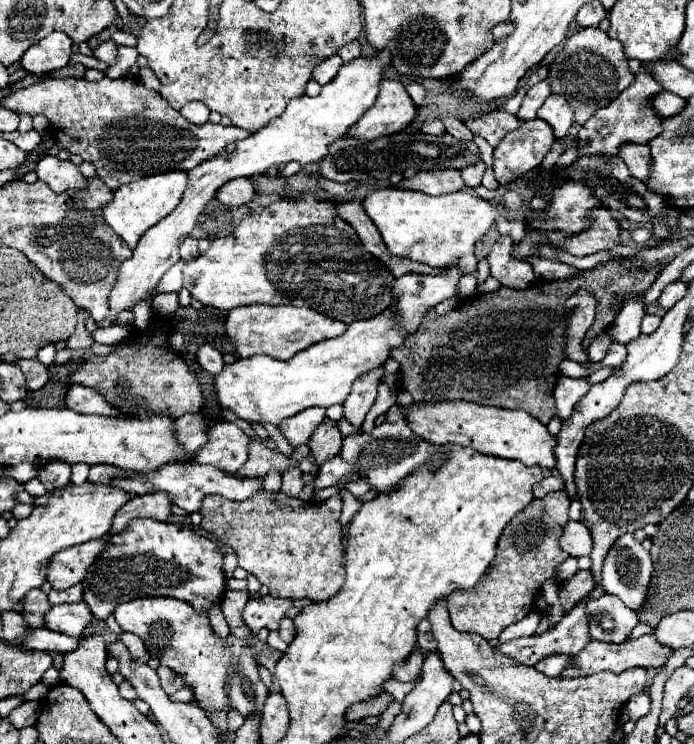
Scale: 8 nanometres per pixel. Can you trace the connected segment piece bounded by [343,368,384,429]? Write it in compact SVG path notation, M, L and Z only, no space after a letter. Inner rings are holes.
M377 368L367 373L367 377L361 377L359 381L355 381L349 397L345 399L343 407L345 407L345 419L355 427L361 429L367 411L371 409L375 397L377 397L377 385L384 371Z

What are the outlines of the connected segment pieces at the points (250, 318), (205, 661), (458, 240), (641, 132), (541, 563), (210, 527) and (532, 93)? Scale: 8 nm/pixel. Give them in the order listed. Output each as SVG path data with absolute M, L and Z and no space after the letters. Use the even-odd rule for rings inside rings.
M259 303L229 311L225 327L241 357L253 357L257 353L263 353L283 361L291 359L295 353L311 347L313 343L339 337L347 329L345 323L331 319L323 313L317 313L309 307L271 307L271 305L259 305Z
M143 597L119 605L113 615L123 631L139 635L151 655L161 655L165 667L183 675L185 685L195 691L195 703L199 707L219 711L229 705L225 681L231 667L231 655L225 647L225 639L215 637L205 613L199 613L191 605L171 597Z
M389 187L381 191L371 191L365 197L363 207L367 215L371 217L371 221L377 225L391 255L405 257L405 259L425 263L431 267L445 267L453 263L455 259L461 259L465 273L475 273L477 259L473 255L473 247L477 239L483 237L495 225L495 219L499 215L505 215L511 219L521 215L529 219L537 213L523 203L517 191L507 191L503 197L503 203L499 203L499 207L491 207L485 199L469 191L425 195L419 191Z
M641 65L641 69L635 73L635 83L627 87L611 105L599 109L595 117L591 117L577 133L577 149L579 157L583 155L599 155L599 157L617 157L619 147L625 143L643 143L647 145L651 139L655 139L663 131L663 117L653 109L651 101L665 89L661 83L653 77L653 73L647 69L647 65Z
M565 491L551 493L543 499L533 499L527 509L509 521L503 537L499 539L497 555L491 561L485 577L479 579L473 589L451 593L451 597L447 597L451 623L457 631L479 633L485 639L497 639L505 627L521 621L533 611L535 593L541 589L545 579L553 577L555 567L567 559L567 555L559 549L559 533L563 533L563 525L569 521L569 503L571 501Z
M261 489L247 501L223 501L207 497L201 509L201 527L221 543L229 545L247 573L253 573L261 585L269 587L273 597L327 601L345 581L343 543L341 543L341 499L331 497L321 503L305 503L285 493Z
M547 79L535 83L533 87L529 87L527 93L525 93L525 97L523 97L523 103L521 103L519 111L517 111L517 117L519 117L521 121L531 121L531 119L535 119L539 107L541 107L543 101L549 97L549 93L551 93L551 87L549 87L549 81L547 81Z

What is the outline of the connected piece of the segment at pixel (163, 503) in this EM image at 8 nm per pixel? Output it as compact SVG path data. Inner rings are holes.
M147 493L147 495L135 497L127 505L123 505L123 509L119 509L119 513L115 515L111 533L121 533L129 525L129 521L137 517L167 521L167 517L171 515L171 507L173 507L173 499L167 493Z

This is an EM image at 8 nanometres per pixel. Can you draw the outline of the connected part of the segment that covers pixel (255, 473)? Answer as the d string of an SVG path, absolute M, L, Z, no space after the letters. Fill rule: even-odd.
M251 439L249 459L239 469L239 473L243 473L243 477L265 477L271 467L283 469L285 465L299 465L299 461L305 459L307 455L309 455L307 445L301 445L299 449L295 449L293 457L285 457L285 455L281 455L277 451L271 451L265 443L261 443L257 439Z

